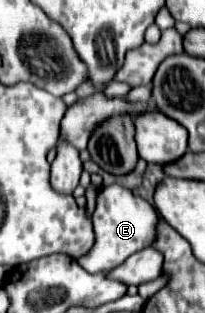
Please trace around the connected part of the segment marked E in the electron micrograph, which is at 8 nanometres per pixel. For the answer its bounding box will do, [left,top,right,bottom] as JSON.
[77,184,159,272]

